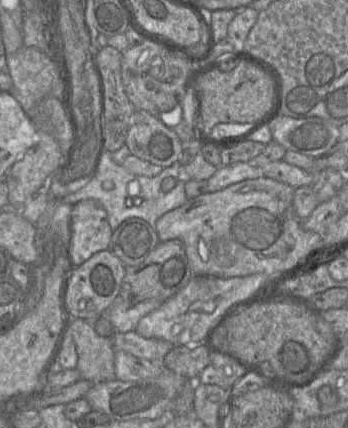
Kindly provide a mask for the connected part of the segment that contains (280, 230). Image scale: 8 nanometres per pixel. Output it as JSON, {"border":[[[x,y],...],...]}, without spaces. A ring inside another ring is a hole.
{"border":[[[263,176],[244,180],[221,191],[187,200],[181,207],[159,218],[154,229],[160,242],[173,239],[183,242],[194,276],[229,279],[261,273],[268,278],[282,277],[294,270],[316,264],[321,249],[321,235],[305,230],[302,220],[294,212],[294,190],[285,183]]]}

